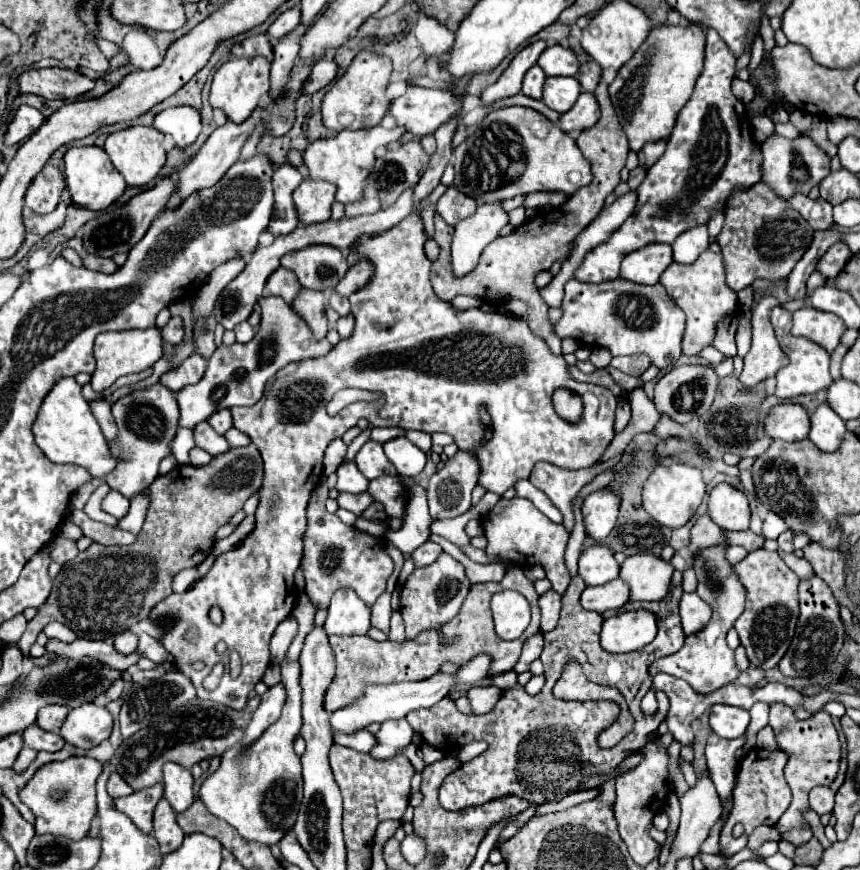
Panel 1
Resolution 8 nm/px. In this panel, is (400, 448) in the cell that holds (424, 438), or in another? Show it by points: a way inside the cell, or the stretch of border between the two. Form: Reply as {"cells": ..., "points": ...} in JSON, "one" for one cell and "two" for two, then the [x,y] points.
{"cells":"two","points":[[404,436],[407,437],[407,439],[409,439],[411,443],[414,443],[417,447],[419,447],[421,451],[427,453]]}

